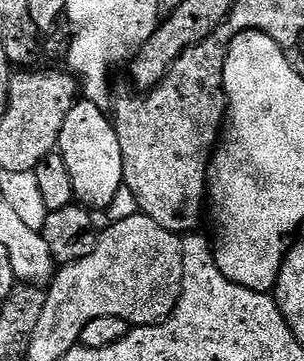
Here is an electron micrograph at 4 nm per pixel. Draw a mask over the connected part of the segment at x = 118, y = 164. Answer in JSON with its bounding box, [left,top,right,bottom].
[56,100,124,211]

